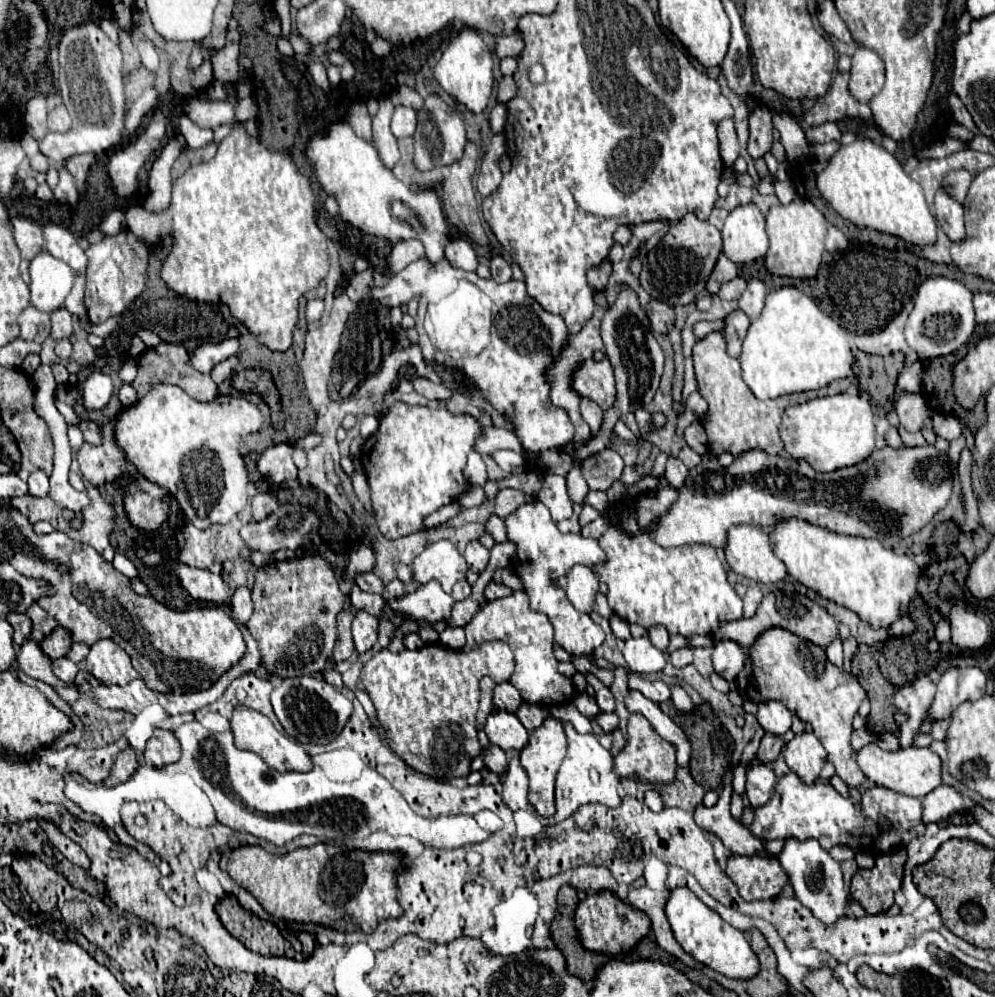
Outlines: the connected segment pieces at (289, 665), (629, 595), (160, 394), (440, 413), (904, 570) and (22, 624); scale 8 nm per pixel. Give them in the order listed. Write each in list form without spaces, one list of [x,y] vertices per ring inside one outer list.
[[[321,557],[263,565],[253,585],[255,609],[245,623],[259,645],[263,667],[279,679],[325,671],[337,641],[335,617],[343,609],[343,599],[333,571]]]
[[[661,475],[655,491],[639,493],[637,497],[633,497],[631,507],[633,507],[633,519],[639,525],[637,535],[627,535],[627,531],[621,527],[625,521],[627,505],[625,503],[609,505],[609,509],[607,509],[609,529],[605,535],[599,537],[599,545],[605,551],[607,561],[593,565],[593,573],[595,573],[597,581],[607,583],[609,605],[623,621],[637,623],[647,629],[653,625],[663,625],[669,631],[669,635],[679,633],[683,637],[693,637],[693,635],[715,631],[723,623],[741,619],[743,617],[743,601],[737,597],[735,589],[729,585],[727,573],[717,557],[715,547],[711,547],[711,545],[681,545],[681,547],[665,549],[655,543],[655,521],[669,511],[669,507],[677,501],[677,495],[679,495],[679,491],[675,487],[671,487],[667,483],[667,479]]]
[[[159,383],[159,385],[153,385],[149,393],[141,397],[137,403],[121,411],[115,425],[115,441],[125,451],[127,461],[133,463],[135,469],[145,479],[165,487],[177,499],[183,515],[195,527],[205,529],[213,523],[227,523],[231,517],[243,511],[247,503],[249,479],[247,479],[245,461],[239,453],[239,445],[245,435],[257,433],[261,425],[263,425],[261,411],[243,397],[217,395],[213,401],[201,403],[189,397],[177,385]]]
[[[395,401],[389,411],[383,415],[377,439],[373,435],[365,441],[361,449],[361,465],[367,473],[367,481],[371,487],[375,517],[379,513],[379,529],[387,539],[399,539],[423,529],[423,519],[437,511],[443,505],[455,501],[461,493],[465,493],[471,485],[463,477],[463,469],[467,463],[467,455],[473,451],[477,439],[483,435],[479,421],[467,413],[455,415],[447,407],[423,407],[423,405],[407,405]]]
[[[801,519],[777,523],[777,527],[769,529],[769,537],[777,557],[787,565],[787,573],[793,579],[821,597],[855,611],[871,627],[889,627],[899,619],[899,613],[909,611],[921,569],[911,557],[907,559],[907,555],[883,547],[877,539],[839,535]]]
[[[11,613],[11,615],[7,615],[7,621],[9,621],[9,623],[13,625],[13,629],[15,629],[13,639],[15,639],[17,645],[21,645],[23,641],[29,639],[29,635],[31,635],[31,619],[29,619],[27,615]]]

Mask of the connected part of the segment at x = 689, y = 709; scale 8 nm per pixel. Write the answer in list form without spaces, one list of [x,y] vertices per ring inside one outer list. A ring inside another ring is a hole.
[[[671,685],[671,697],[673,697],[673,705],[675,705],[677,711],[681,711],[681,713],[693,713],[693,711],[695,711],[695,703],[693,703],[691,697],[683,691],[683,687]]]

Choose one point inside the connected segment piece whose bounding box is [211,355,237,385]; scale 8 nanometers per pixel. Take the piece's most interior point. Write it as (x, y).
(221, 371)

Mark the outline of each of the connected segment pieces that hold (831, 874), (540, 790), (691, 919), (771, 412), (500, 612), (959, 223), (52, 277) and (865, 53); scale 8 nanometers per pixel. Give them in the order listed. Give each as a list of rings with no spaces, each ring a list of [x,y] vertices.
[[[787,837],[785,847],[777,855],[777,859],[791,879],[791,885],[795,889],[795,897],[805,907],[809,907],[817,919],[821,919],[825,925],[833,925],[841,915],[847,913],[849,893],[843,885],[841,867],[815,839],[797,841],[795,837]]]
[[[547,717],[541,727],[531,731],[529,743],[521,749],[521,765],[529,775],[529,801],[541,817],[555,815],[553,787],[555,787],[557,769],[559,769],[561,761],[565,759],[565,753],[567,753],[567,739],[565,739],[563,723],[553,719],[553,717]]]
[[[677,887],[671,891],[669,901],[665,905],[665,915],[671,923],[673,935],[679,941],[679,945],[699,963],[731,979],[751,979],[753,975],[757,975],[759,961],[745,935],[739,929],[725,923],[719,917],[719,913],[715,913],[703,901],[699,901],[697,895],[687,887]]]
[[[709,333],[705,339],[697,341],[693,347],[693,361],[699,393],[709,403],[709,411],[701,421],[711,447],[709,451],[713,455],[721,455],[725,451],[737,457],[741,455],[741,451],[761,449],[769,455],[779,455],[783,449],[779,437],[781,415],[769,401],[759,401],[745,385],[745,381],[741,379],[739,361],[727,355],[723,333]]]
[[[519,591],[511,597],[487,601],[475,617],[465,625],[467,645],[465,649],[473,649],[475,643],[487,641],[503,641],[515,653],[515,671],[509,679],[521,693],[525,703],[539,703],[539,705],[559,705],[573,699],[575,689],[569,677],[557,671],[557,659],[553,657],[553,625],[547,615],[537,613],[529,607],[527,593]]]
[[[945,187],[937,189],[935,195],[935,203],[933,203],[933,211],[935,217],[939,221],[939,225],[943,227],[943,231],[947,233],[947,237],[951,241],[961,241],[965,239],[965,227],[963,227],[963,207],[961,203],[957,203]]]
[[[41,251],[31,265],[29,265],[29,303],[39,311],[55,311],[63,307],[71,287],[73,287],[73,273],[69,271],[67,263],[61,263],[47,251]]]
[[[859,47],[851,57],[851,79],[849,79],[849,93],[861,101],[869,103],[885,83],[885,67],[881,57],[867,49]]]

